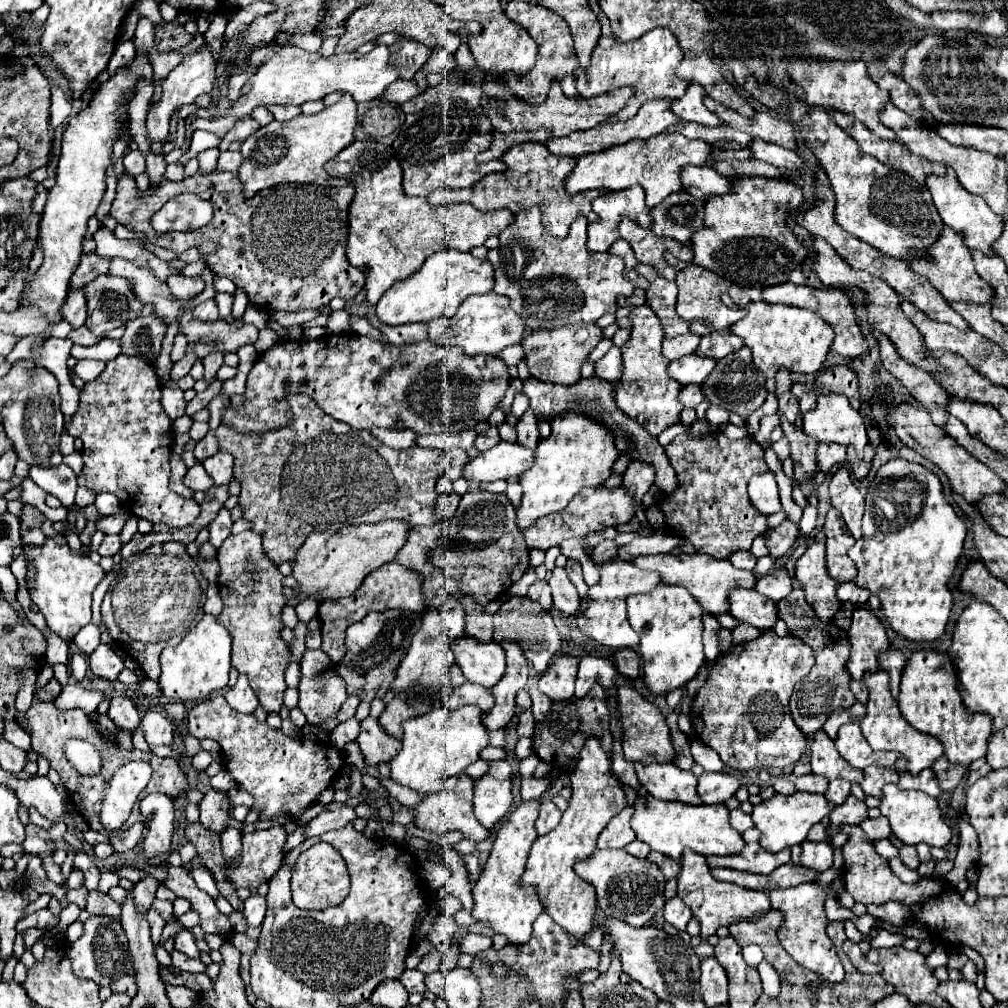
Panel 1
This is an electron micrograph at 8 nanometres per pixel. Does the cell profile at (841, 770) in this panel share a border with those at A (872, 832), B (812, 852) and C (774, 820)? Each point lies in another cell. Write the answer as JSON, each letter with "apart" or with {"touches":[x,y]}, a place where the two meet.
{"A":"apart","B":"apart","C":"apart"}

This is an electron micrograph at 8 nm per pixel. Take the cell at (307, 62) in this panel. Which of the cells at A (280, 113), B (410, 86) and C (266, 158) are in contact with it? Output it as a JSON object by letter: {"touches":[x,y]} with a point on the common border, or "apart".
{"A":{"touches":[284,104]},"B":{"touches":[387,87]},"C":{"touches":[351,96]}}

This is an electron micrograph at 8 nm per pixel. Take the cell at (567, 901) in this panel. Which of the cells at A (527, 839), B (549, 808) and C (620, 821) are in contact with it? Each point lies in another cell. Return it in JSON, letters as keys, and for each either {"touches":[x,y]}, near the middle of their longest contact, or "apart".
{"A":{"touches":[526,884]},"B":{"touches":[554,828]},"C":{"touches":[606,826]}}

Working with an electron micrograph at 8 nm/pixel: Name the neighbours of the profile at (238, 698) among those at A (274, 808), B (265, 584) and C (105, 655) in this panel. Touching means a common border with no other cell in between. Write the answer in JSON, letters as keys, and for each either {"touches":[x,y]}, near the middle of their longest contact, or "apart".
{"A":{"touches":[235,709]},"B":{"touches":[251,687]},"C":"apart"}

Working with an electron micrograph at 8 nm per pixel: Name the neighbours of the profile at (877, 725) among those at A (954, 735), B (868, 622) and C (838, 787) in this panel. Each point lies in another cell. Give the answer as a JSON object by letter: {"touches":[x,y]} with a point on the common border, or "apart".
{"A":{"touches":[918,729]},"B":{"touches":[869,671]},"C":"apart"}

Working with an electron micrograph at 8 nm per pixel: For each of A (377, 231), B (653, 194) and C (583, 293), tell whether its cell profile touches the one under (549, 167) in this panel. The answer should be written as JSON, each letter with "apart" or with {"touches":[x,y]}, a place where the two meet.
{"A":{"touches":[491,210]},"B":{"touches":[581,191]},"C":{"touches":[548,231]}}

